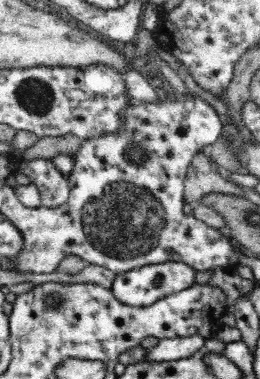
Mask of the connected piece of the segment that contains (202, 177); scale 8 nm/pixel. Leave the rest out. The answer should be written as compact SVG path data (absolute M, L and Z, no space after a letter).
M201 151L193 163L189 165L187 179L185 179L185 203L197 205L203 197L211 193L227 193L227 195L243 195L243 189L237 185L225 181L223 175L215 175L211 171L211 161L207 159L207 153Z

